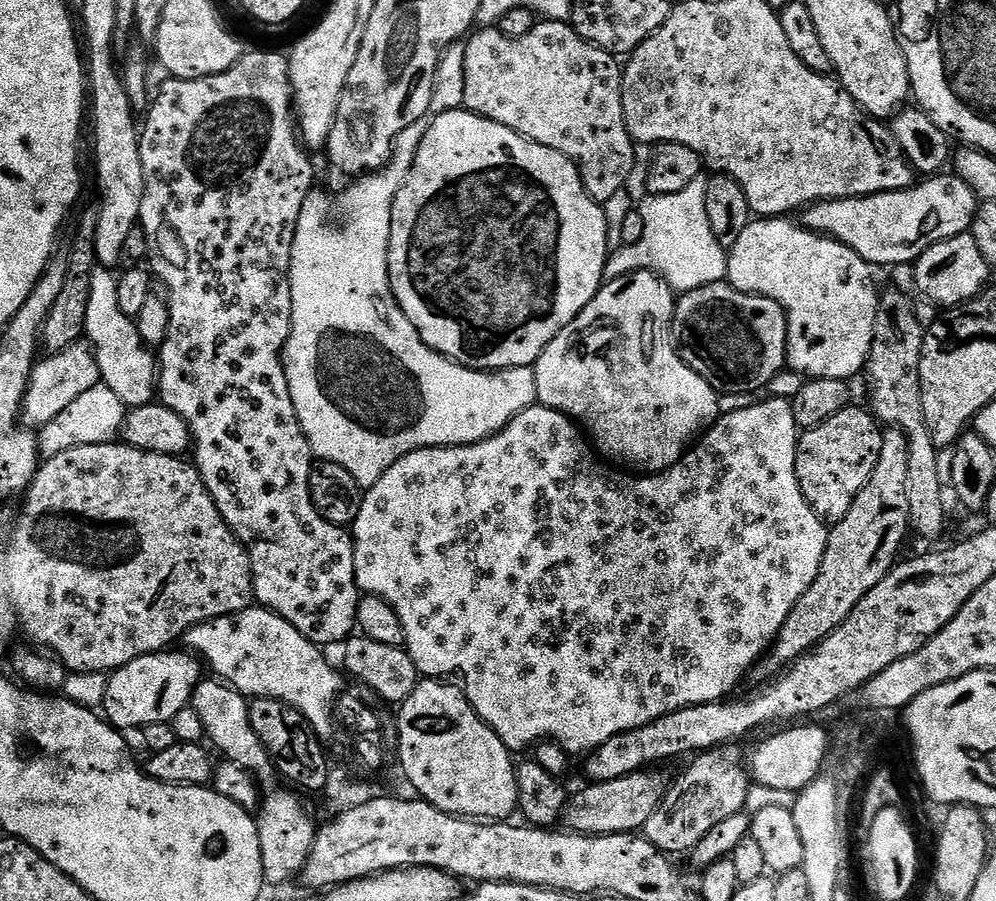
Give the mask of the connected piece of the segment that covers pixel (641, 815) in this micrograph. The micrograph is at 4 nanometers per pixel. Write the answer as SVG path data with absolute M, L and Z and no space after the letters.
M641 770L622 778L592 782L587 786L589 788L582 789L577 796L575 793L569 799L566 809L567 827L579 832L581 836L609 836L623 832L639 833L650 814L654 814L654 810L658 810L664 801L670 784L667 779L664 781L660 770Z

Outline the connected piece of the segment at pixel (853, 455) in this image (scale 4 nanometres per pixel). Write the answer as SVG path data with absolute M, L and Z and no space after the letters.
M850 406L842 410L842 414L834 414L834 418L829 418L822 422L822 426L814 426L807 429L797 439L796 442L796 473L798 474L798 486L806 498L806 502L814 510L814 514L829 525L838 523L844 517L846 510L858 498L862 486L874 474L874 466L878 462L878 454L882 454L882 438L884 432L871 411L864 412L857 406Z

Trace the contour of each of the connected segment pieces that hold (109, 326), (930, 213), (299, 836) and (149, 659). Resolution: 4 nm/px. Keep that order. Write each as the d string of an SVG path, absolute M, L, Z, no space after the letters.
M97 267L90 282L90 302L86 312L87 339L94 345L100 366L100 379L129 409L153 403L158 396L158 360L142 343L136 320L122 314L118 306L118 276L115 271Z
M937 174L931 178L921 179L912 187L900 192L879 192L873 196L859 196L849 200L820 200L803 209L803 227L820 236L830 236L833 240L850 246L870 266L876 264L912 264L930 246L942 242L946 238L965 235L972 227L972 219L976 213L978 201L974 190L962 182L954 174Z
M291 787L288 788L276 788L269 796L267 793L263 797L262 807L259 809L260 816L258 812L262 870L265 881L269 885L288 884L295 876L297 879L303 873L318 831L318 824L312 821L307 806L291 792L291 790L293 791Z
M176 651L152 652L148 656L134 658L134 662L116 669L108 676L102 712L113 728L142 730L154 722L171 722L178 710L191 705L192 696L202 679L202 664L187 651Z

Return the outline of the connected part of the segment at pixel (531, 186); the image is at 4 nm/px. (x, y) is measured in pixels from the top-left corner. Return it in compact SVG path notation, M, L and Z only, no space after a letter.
M467 110L459 111L444 112L432 125L427 125L423 142L416 151L414 166L392 203L388 247L388 277L392 283L392 293L396 296L400 309L418 330L422 342L449 360L477 370L530 368L544 353L546 346L550 346L552 339L563 328L570 326L574 318L578 318L581 310L596 297L601 284L605 283L604 267L608 265L610 255L607 248L607 218L603 207L585 190L580 171L570 158L558 154L558 150L550 150L550 146L528 140L498 122Z

